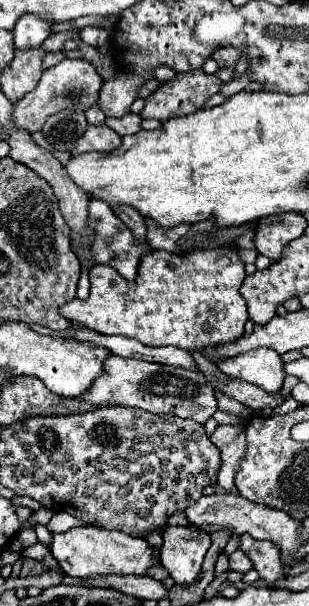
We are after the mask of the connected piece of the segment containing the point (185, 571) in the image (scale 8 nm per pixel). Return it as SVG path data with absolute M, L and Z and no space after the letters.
M168 526L162 534L164 538L164 546L160 550L160 564L166 568L166 572L170 574L170 578L180 584L180 586L190 586L202 568L202 560L206 550L210 548L210 536L204 530L198 528L180 528L180 526Z

